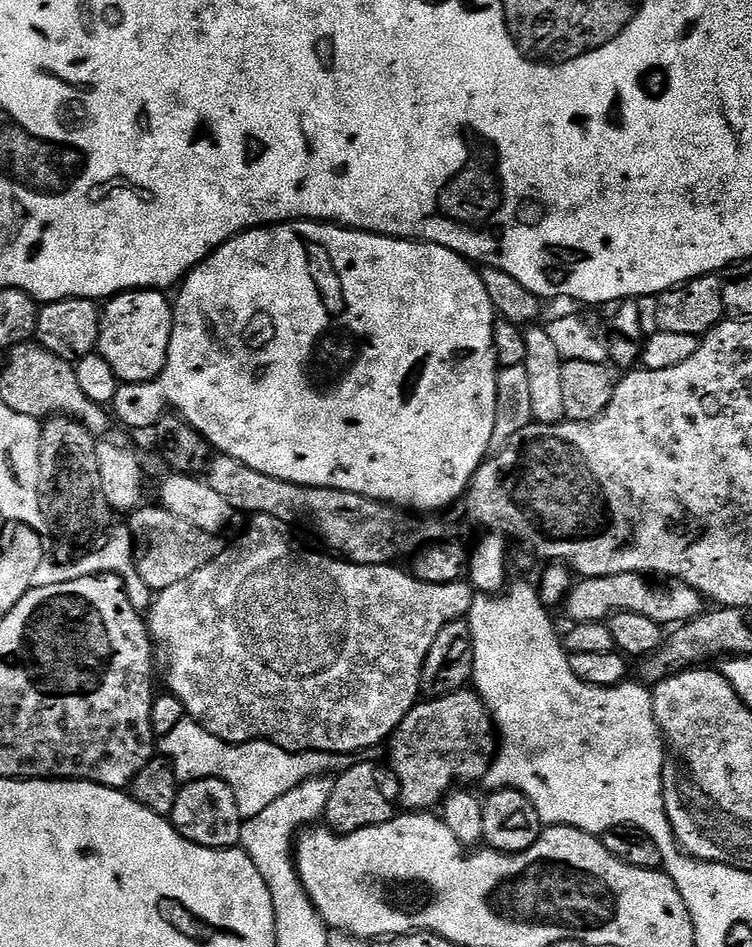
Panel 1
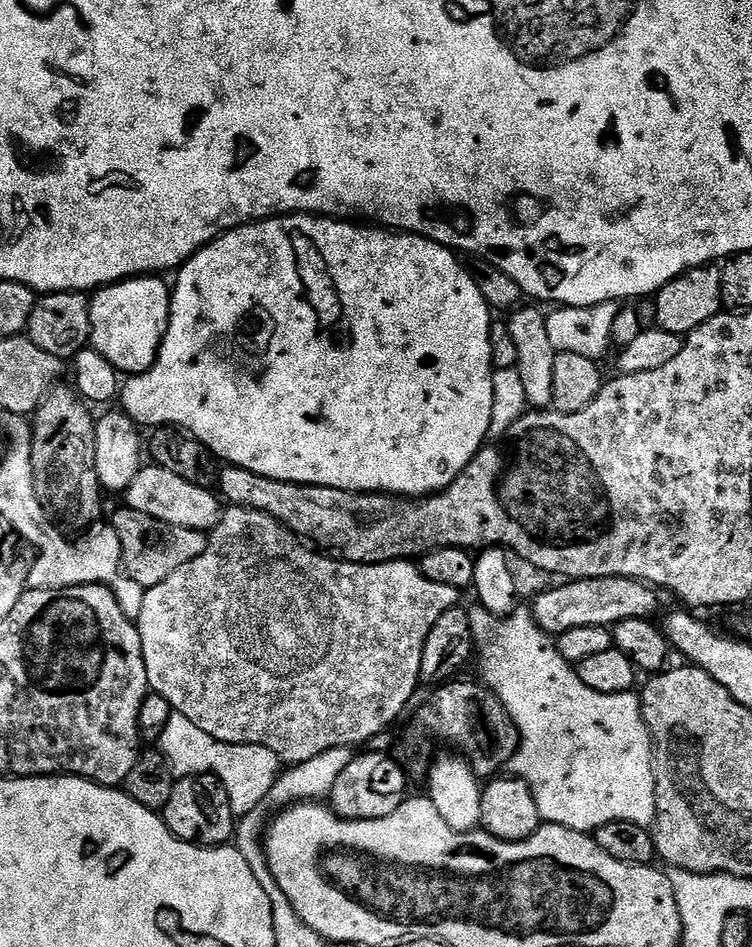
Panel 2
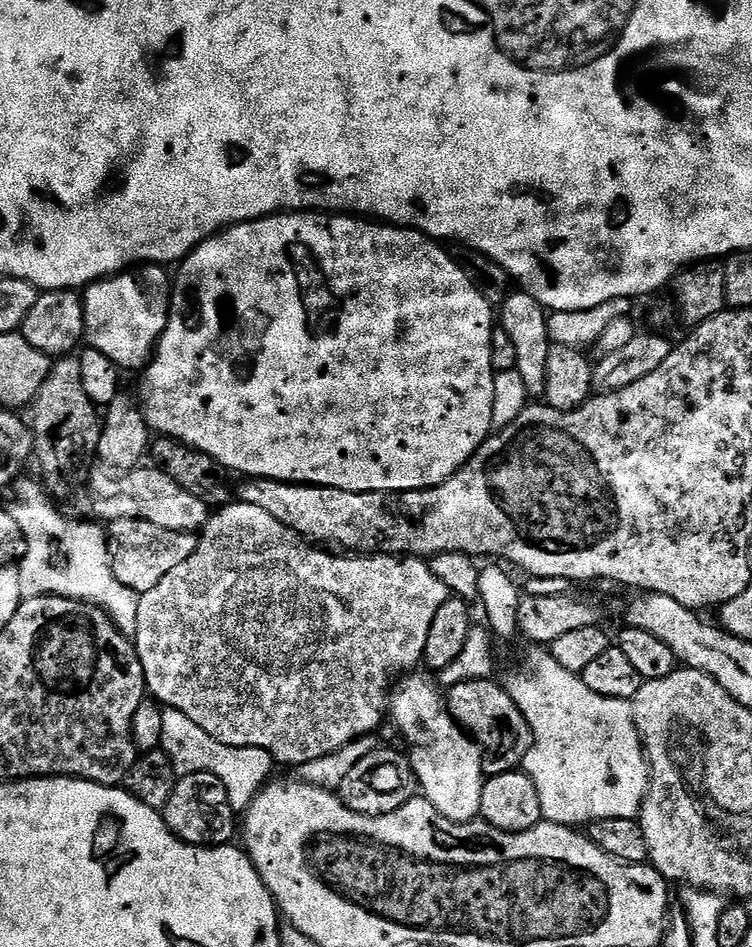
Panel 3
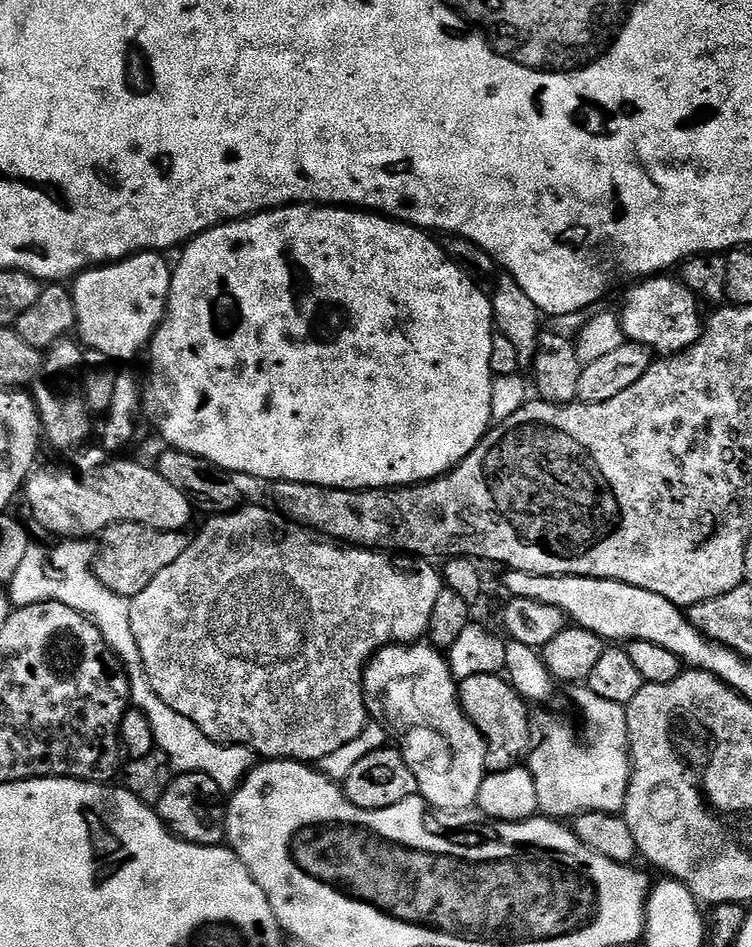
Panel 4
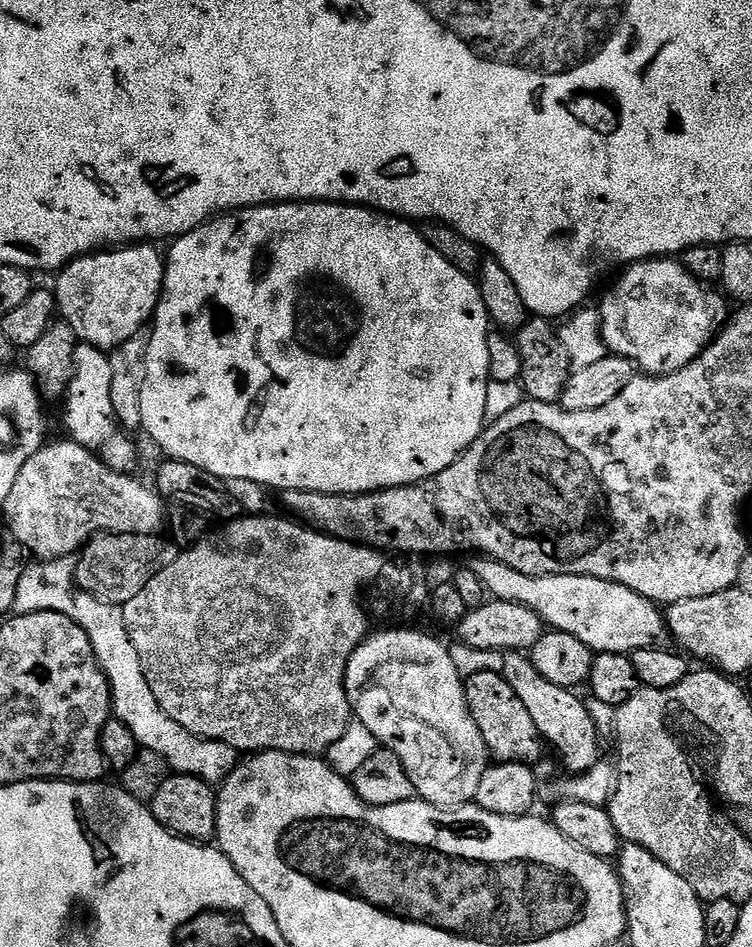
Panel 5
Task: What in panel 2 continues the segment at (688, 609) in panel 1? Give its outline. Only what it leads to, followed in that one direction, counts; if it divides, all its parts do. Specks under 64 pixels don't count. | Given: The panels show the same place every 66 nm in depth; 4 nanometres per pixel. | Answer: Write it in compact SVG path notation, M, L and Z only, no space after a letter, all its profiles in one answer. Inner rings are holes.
M607 576L560 582L557 588L548 588L538 593L536 601L530 604L530 611L539 628L547 636L555 638L566 634L566 630L578 630L582 626L611 629L612 625L623 620L646 620L656 618L656 615L659 617L669 607L668 600L670 596L667 591L645 584L643 580Z

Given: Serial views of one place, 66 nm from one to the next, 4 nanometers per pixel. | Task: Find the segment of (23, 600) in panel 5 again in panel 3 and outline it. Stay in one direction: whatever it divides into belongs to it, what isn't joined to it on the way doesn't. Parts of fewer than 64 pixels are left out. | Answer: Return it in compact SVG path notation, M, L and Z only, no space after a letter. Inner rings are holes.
M47 495L44 496L38 497L36 504L32 504L30 497L22 497L14 512L22 536L32 543L33 548L32 556L24 556L20 560L21 597L29 600L39 596L65 596L71 600L85 600L87 604L103 608L104 613L116 623L116 629L125 636L135 637L141 593L130 590L130 586L122 586L122 582L114 578L105 525L93 523L93 528L87 532L76 520L47 524L44 519L55 514L57 505ZM164 708L162 714L162 750L170 758L174 770L180 776L189 776L195 772L214 774L230 798L232 811L243 814L254 802L256 795L264 789L265 784L273 779L274 761L270 753L261 748L239 748L226 746L218 738L210 738L202 726L190 722L186 714L173 708Z

